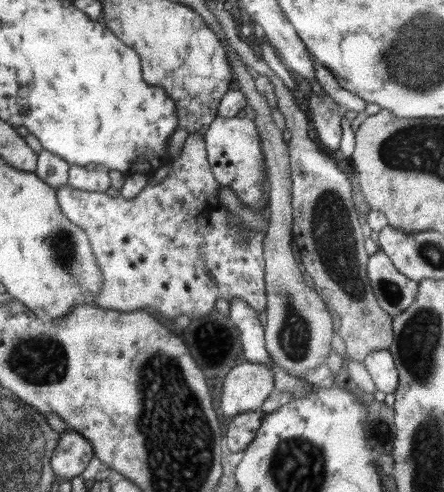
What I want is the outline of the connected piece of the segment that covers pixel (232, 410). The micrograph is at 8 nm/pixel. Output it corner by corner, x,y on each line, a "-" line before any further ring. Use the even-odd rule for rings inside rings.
244,361
233,367
223,383
221,410
229,421
248,411
259,411
274,389
274,375
265,364

